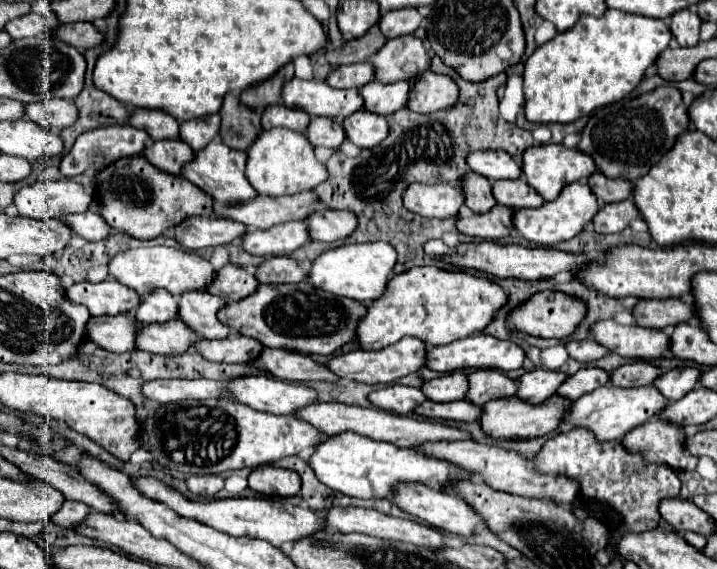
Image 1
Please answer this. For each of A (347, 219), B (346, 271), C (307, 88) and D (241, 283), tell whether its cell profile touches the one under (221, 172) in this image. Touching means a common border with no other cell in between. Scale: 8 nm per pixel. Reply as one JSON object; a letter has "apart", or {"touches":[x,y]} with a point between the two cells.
{"A":"apart","B":"apart","C":"apart","D":"apart"}

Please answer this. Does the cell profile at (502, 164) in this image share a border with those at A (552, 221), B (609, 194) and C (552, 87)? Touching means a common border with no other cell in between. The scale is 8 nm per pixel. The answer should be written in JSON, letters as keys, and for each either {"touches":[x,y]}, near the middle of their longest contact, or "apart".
{"A":"apart","B":"apart","C":"apart"}

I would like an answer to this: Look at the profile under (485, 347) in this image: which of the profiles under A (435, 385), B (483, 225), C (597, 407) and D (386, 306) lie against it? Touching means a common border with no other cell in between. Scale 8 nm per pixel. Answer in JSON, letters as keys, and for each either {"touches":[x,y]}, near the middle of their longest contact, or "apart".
{"A":{"touches":[450,372]},"B":"apart","C":"apart","D":{"touches":[455,339]}}

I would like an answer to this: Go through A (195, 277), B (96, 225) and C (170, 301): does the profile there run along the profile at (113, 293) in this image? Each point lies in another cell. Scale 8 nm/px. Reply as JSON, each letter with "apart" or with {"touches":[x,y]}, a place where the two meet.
{"A":{"touches":[127,286]},"B":"apart","C":{"touches":[137,305]}}

